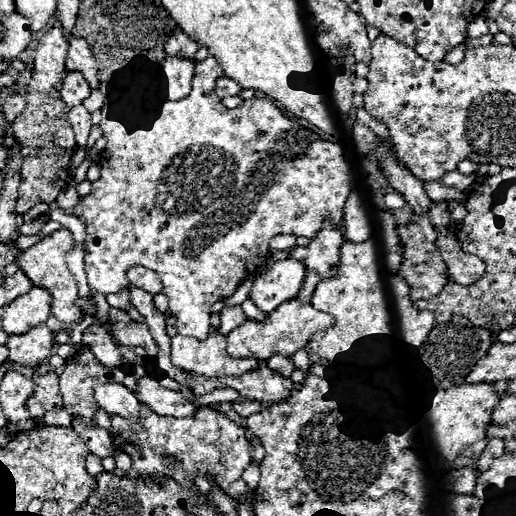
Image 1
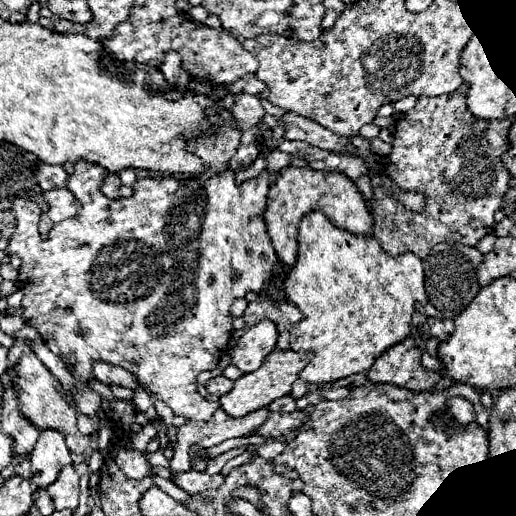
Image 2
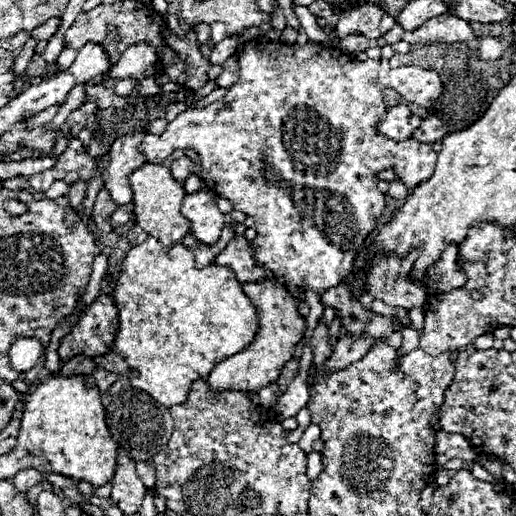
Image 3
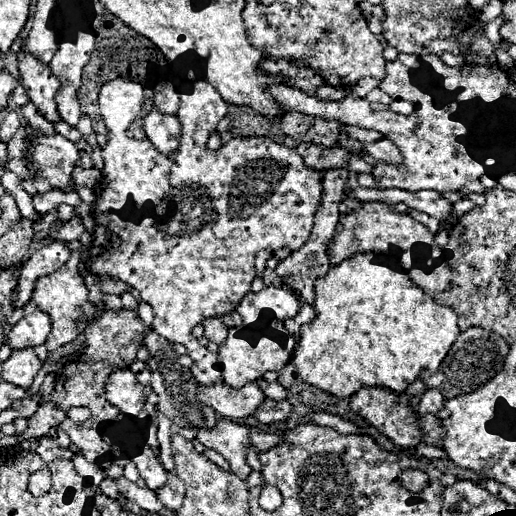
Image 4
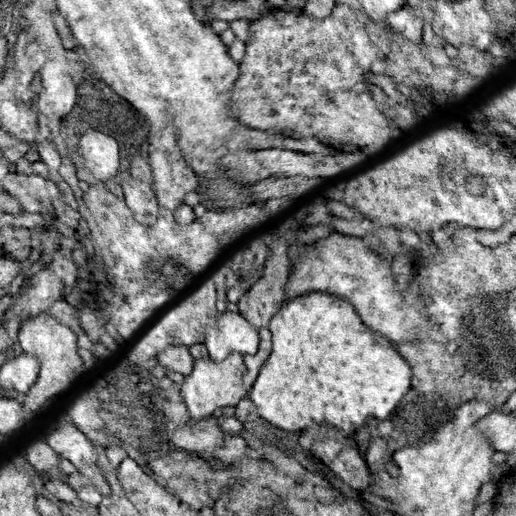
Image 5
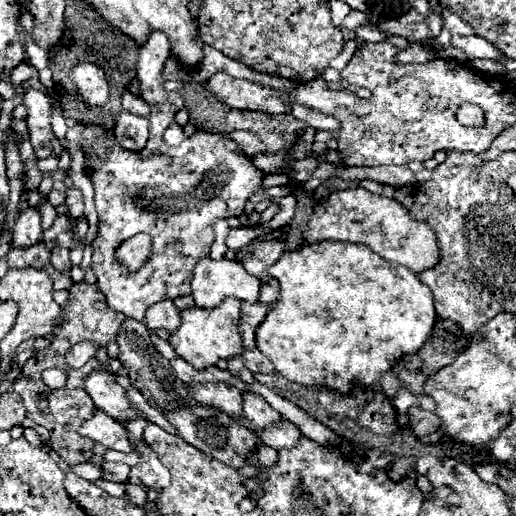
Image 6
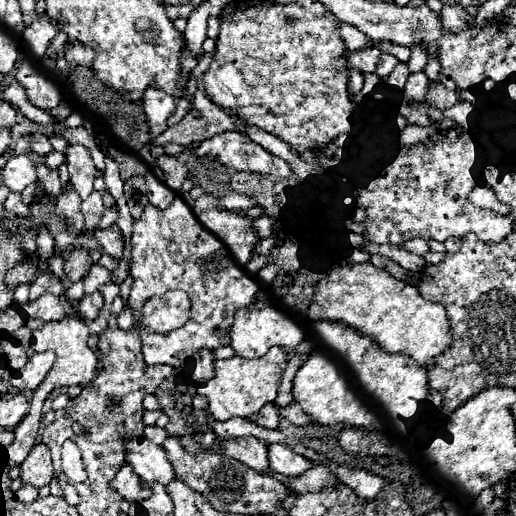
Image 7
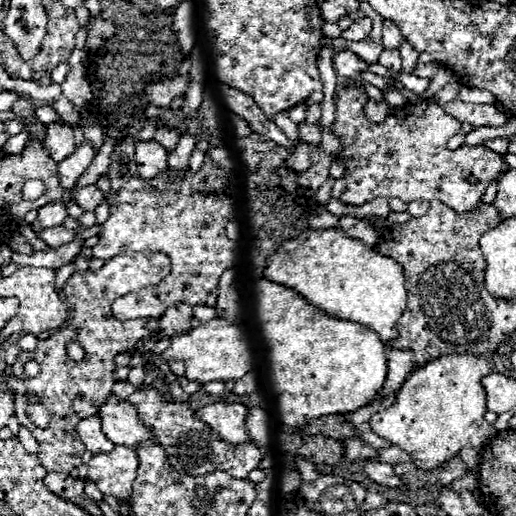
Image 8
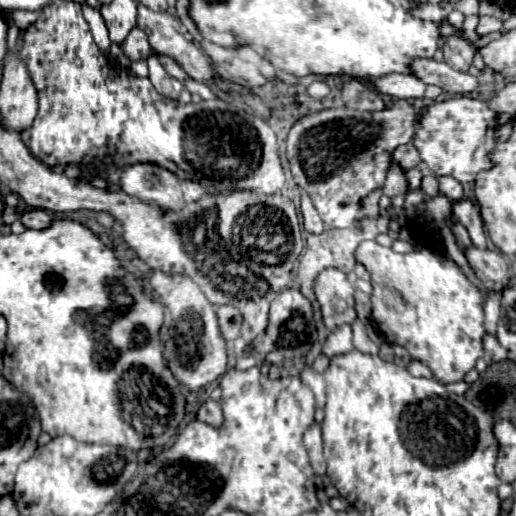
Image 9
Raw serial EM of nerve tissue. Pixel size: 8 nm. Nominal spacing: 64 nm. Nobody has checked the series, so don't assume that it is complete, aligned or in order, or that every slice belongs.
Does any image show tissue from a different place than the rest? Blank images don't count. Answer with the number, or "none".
9

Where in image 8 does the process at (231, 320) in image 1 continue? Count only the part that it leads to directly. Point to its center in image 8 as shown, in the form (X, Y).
(176, 321)

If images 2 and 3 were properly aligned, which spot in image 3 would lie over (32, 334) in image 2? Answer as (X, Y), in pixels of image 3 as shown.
(276, 29)

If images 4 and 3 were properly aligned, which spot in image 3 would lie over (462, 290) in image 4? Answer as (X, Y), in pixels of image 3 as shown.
(209, 414)

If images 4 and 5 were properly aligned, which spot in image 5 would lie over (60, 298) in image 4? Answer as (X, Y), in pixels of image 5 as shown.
(47, 346)

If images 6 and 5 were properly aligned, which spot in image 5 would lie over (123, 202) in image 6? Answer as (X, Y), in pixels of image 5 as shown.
(146, 276)

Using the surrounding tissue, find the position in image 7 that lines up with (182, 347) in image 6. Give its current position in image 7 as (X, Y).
(216, 400)

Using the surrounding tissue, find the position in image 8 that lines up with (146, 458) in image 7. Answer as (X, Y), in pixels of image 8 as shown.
(110, 414)

